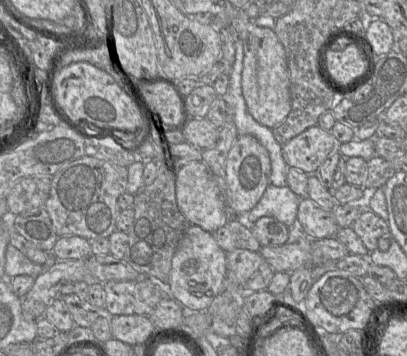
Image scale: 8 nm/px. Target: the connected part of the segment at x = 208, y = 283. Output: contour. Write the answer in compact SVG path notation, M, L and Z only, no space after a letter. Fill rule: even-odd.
M190 225L183 234L172 258L168 276L169 295L186 311L206 310L219 293L226 278L226 254L213 233L200 226Z

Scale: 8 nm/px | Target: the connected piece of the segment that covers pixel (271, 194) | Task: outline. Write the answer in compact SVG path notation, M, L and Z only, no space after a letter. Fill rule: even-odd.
M269 184L259 202L249 212L237 218L250 229L263 216L273 217L290 226L297 219L300 199L288 185Z

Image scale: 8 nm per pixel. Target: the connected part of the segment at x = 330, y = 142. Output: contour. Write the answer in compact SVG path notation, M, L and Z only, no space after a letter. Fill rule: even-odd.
M312 126L283 145L284 159L289 167L306 174L317 174L323 162L339 150L340 142L331 130Z

